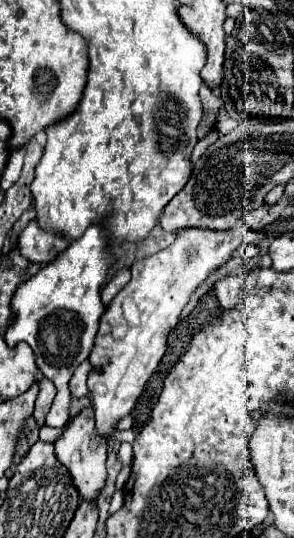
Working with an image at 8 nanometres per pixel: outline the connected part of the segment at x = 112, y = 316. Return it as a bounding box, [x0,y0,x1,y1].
[87,221,263,439]

